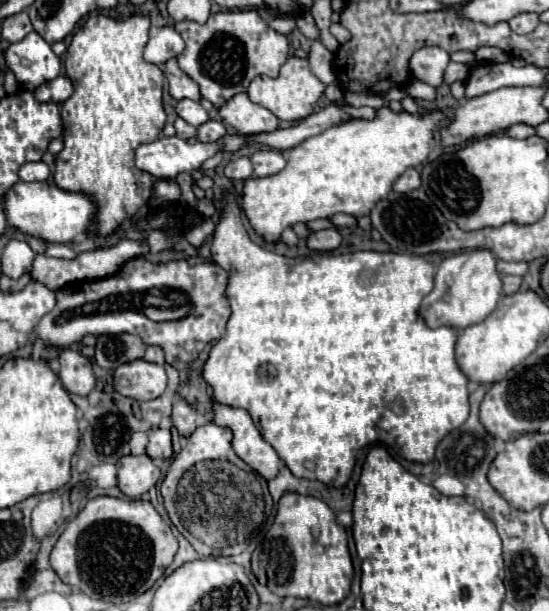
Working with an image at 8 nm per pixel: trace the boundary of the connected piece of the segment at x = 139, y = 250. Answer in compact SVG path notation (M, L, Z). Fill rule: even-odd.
M122 240L118 242L116 246L112 248L100 248L100 250L90 250L90 252L82 252L78 254L74 260L62 260L62 258L48 258L48 256L42 256L38 254L34 258L34 264L32 264L32 278L38 280L38 282L44 282L46 286L52 286L52 290L60 290L60 286L68 286L68 282L82 282L82 280L100 280L100 278L108 278L112 274L116 274L116 270L140 256L148 252L148 246L146 242L132 242L132 240Z

